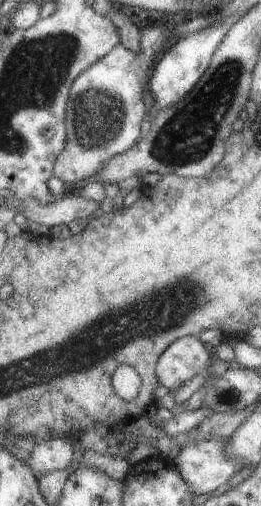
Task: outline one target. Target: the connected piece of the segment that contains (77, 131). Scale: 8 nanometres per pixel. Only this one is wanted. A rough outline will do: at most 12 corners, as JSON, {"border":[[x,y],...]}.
{"border":[[156,25],[138,55],[116,45],[74,77],[66,141],[64,185],[140,137],[142,99],[160,51]]}

